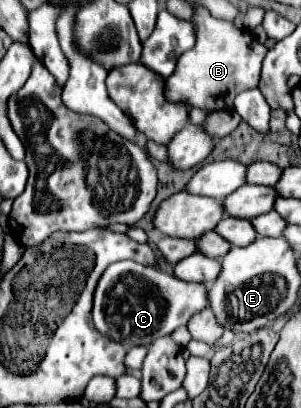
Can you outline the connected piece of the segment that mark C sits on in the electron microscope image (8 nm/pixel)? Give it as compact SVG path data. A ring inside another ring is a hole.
M117 261L105 269L97 283L93 323L101 333L125 347L147 347L155 339L167 337L177 327L187 325L193 313L203 309L207 309L207 287L203 283L187 283L137 261Z

